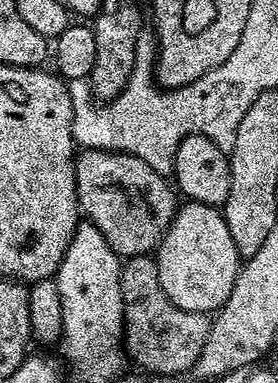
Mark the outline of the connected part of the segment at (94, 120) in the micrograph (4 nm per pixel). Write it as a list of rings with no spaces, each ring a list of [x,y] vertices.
[[[144,29],[136,41],[136,65],[126,87],[116,98],[99,105],[84,79],[69,80],[72,97],[72,133],[79,148],[91,151],[122,151],[140,157],[156,173],[170,177],[180,141],[189,135],[203,135],[227,153],[232,149],[232,129],[226,125],[228,73],[218,67],[183,87],[163,89],[156,82],[158,45],[153,30]]]

